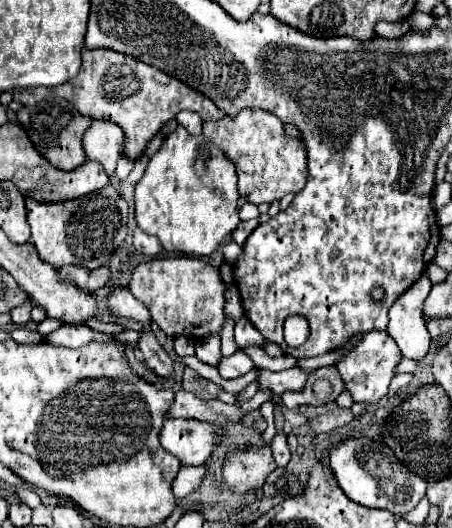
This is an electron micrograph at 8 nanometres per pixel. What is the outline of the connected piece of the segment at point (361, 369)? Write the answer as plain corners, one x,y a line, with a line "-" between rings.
369,331
369,333
365,333
363,341
347,357
343,357
335,367
339,369
339,373
341,373
343,381
345,381
345,387
353,395
355,403
365,401
365,403
373,405
383,395
387,395
389,381
393,377
393,369
395,369
395,365
399,361
401,361
401,353
399,353
395,341
389,337
389,333
385,333
385,331

